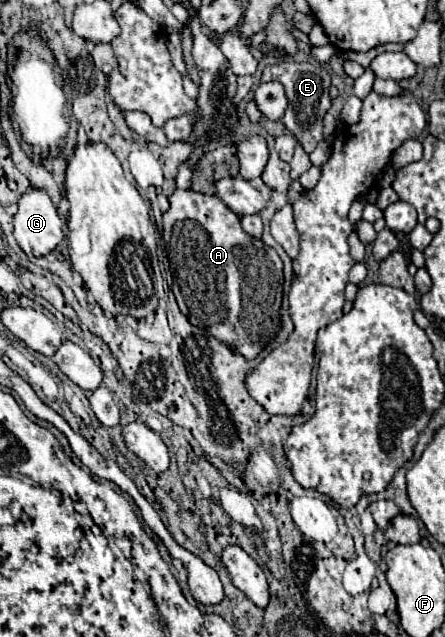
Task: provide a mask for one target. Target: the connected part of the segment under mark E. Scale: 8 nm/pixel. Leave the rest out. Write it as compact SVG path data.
M285 61L285 63L265 67L261 81L279 81L285 87L289 105L283 115L283 123L291 131L291 135L301 143L305 153L311 153L317 147L317 143L323 139L323 117L325 117L327 109L331 109L331 97L329 97L331 75L329 75L329 71L319 63Z

